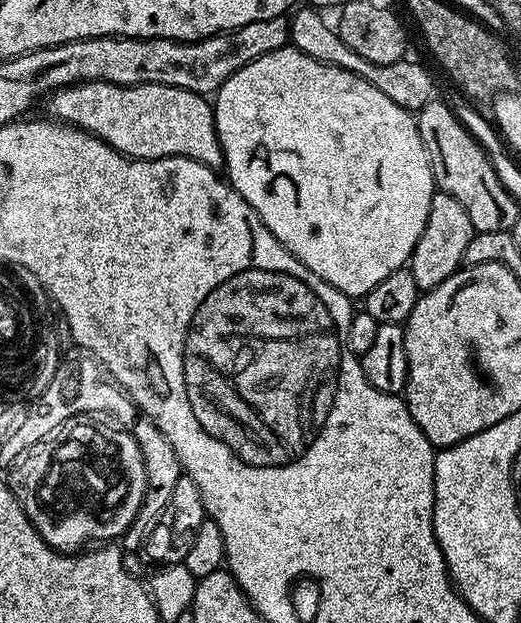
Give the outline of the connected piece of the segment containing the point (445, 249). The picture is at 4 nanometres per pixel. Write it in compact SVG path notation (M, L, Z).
M441 192L432 196L432 208L428 208L428 224L424 224L424 232L420 232L420 240L408 263L412 276L416 276L419 291L436 288L459 270L463 265L464 252L475 233L472 220L468 220L468 212L464 212L464 207L458 201Z

